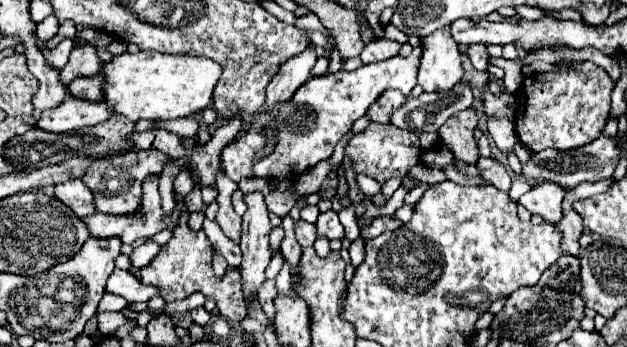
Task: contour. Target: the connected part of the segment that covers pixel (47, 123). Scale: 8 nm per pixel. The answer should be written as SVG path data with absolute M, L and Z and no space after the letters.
M71 96L61 106L45 110L37 126L49 132L71 132L83 126L105 122L107 118L109 118L109 106L105 106L105 100L85 102Z

